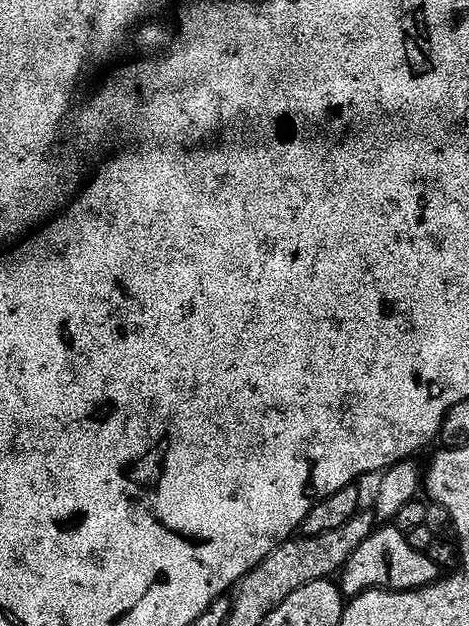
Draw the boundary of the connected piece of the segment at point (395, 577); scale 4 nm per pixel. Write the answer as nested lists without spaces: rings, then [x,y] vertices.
[[[394,526],[377,527],[354,550],[354,554],[344,563],[338,576],[340,591],[345,597],[355,598],[363,592],[417,592],[419,588],[429,588],[441,579],[442,569],[430,560],[426,552],[419,552],[410,546],[407,535]]]

